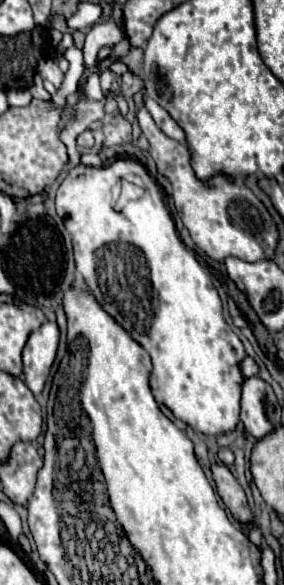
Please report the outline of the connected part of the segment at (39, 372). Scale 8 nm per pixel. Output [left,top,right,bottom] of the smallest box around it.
[23,321,59,395]

